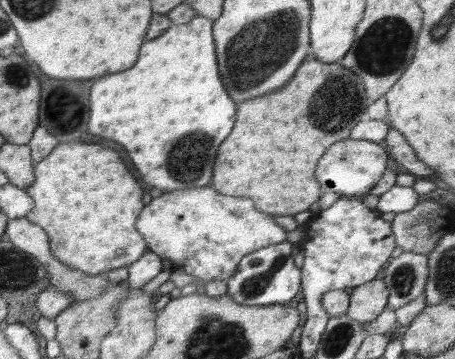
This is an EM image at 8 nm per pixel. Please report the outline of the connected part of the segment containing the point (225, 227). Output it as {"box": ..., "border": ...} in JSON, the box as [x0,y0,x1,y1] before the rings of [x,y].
{"box":[139,186,287,282],"border":[[[209,186],[193,188],[193,190],[174,190],[151,200],[147,204],[147,210],[143,210],[143,214],[139,216],[139,230],[143,230],[141,233],[146,239],[146,245],[150,246],[151,252],[171,261],[172,270],[179,271],[179,268],[189,266],[195,272],[192,275],[205,282],[229,280],[237,272],[245,256],[267,245],[278,245],[287,238],[285,228],[278,225],[275,216],[255,210],[251,198],[223,196]]]}

